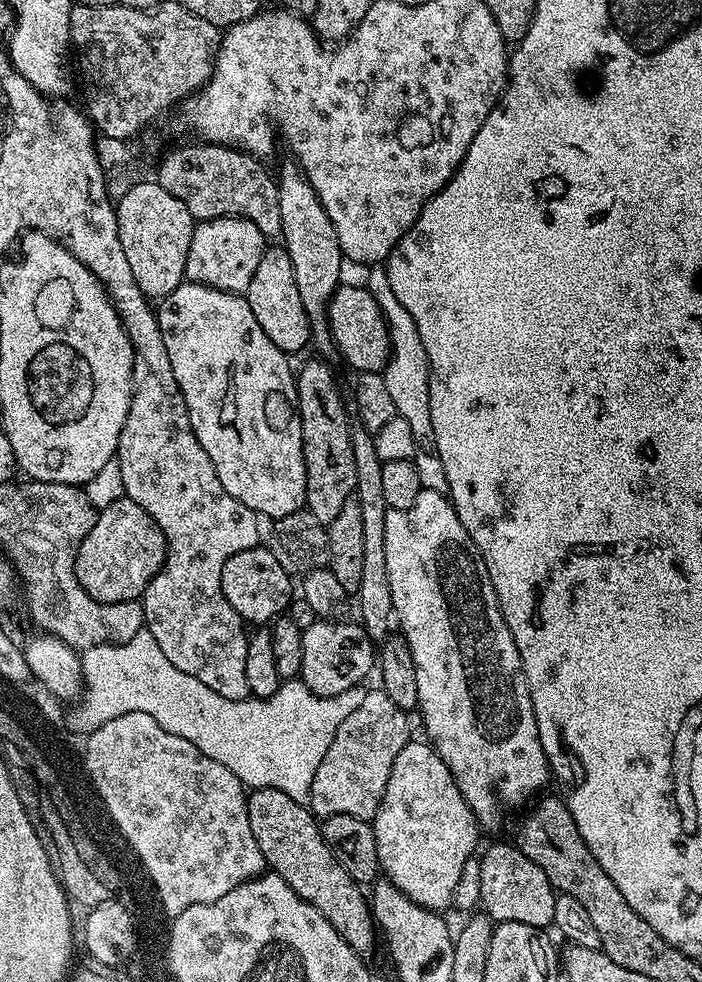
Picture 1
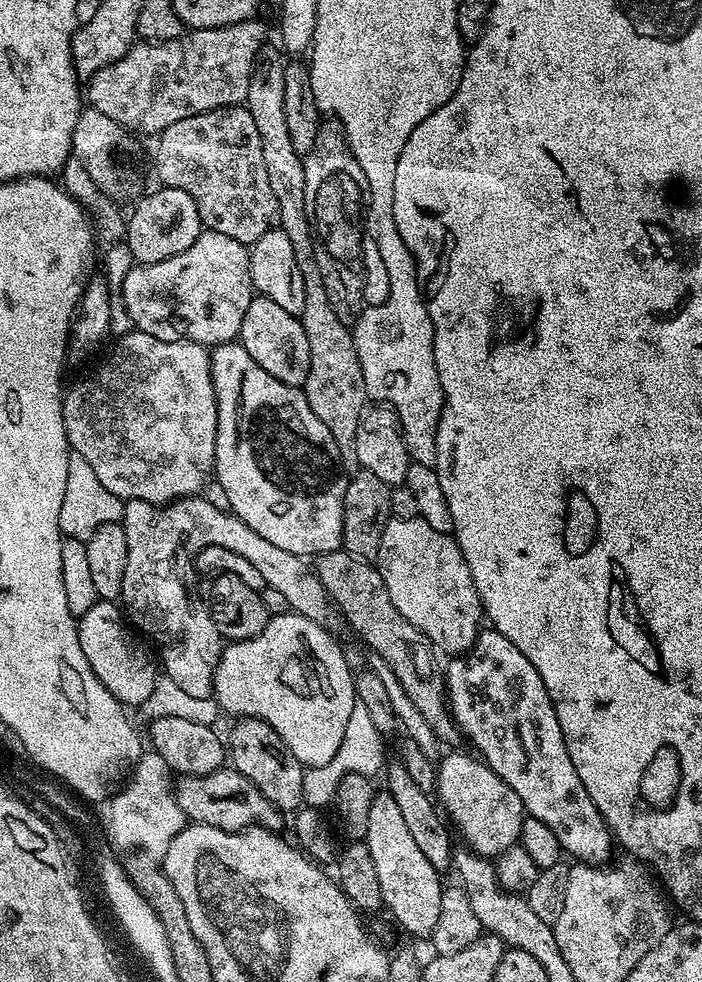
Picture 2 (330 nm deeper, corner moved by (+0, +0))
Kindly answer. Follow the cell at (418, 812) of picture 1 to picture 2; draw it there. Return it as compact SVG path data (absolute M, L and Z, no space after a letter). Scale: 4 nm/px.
M460 750L449 751L452 753L449 756L447 753L436 769L435 795L438 797L439 807L446 813L458 836L460 831L461 838L468 843L465 845L471 851L478 856L494 858L519 841L526 815L522 798L518 798L518 794L514 794L514 790L510 790L510 786L506 786L506 782L498 778L498 774L494 774L494 770L483 759L456 751Z

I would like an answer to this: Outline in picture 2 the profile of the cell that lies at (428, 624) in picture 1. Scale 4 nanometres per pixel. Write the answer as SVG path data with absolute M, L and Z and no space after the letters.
M421 516L409 520L389 519L382 530L382 546L378 546L374 564L380 570L380 577L386 582L390 602L398 606L398 614L402 614L402 618L406 618L410 626L426 634L433 648L441 653L452 652L448 654L467 654L472 651L472 645L482 631L482 605L474 586L474 578L470 574L470 566L466 566L462 550L449 533L434 530L434 526L430 526L430 522L426 522Z

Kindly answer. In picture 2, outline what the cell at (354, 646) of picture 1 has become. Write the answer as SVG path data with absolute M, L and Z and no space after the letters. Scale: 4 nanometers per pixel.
M294 611L272 616L262 634L229 643L221 652L216 667L214 699L221 709L225 713L233 712L236 718L257 716L274 726L294 758L308 768L321 768L334 758L338 746L342 746L350 714L358 702L353 669L346 664L343 647L339 643L336 645L335 638L326 629L324 624L316 624Z

